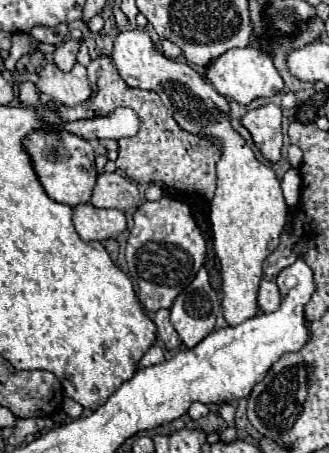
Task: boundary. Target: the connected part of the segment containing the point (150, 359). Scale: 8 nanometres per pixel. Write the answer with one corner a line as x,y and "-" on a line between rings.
153,345
153,347
141,357
141,361
137,363
137,369
145,369
145,367
151,367
151,365
155,365
155,363
163,363
163,361
165,361
163,349
157,347
157,345

